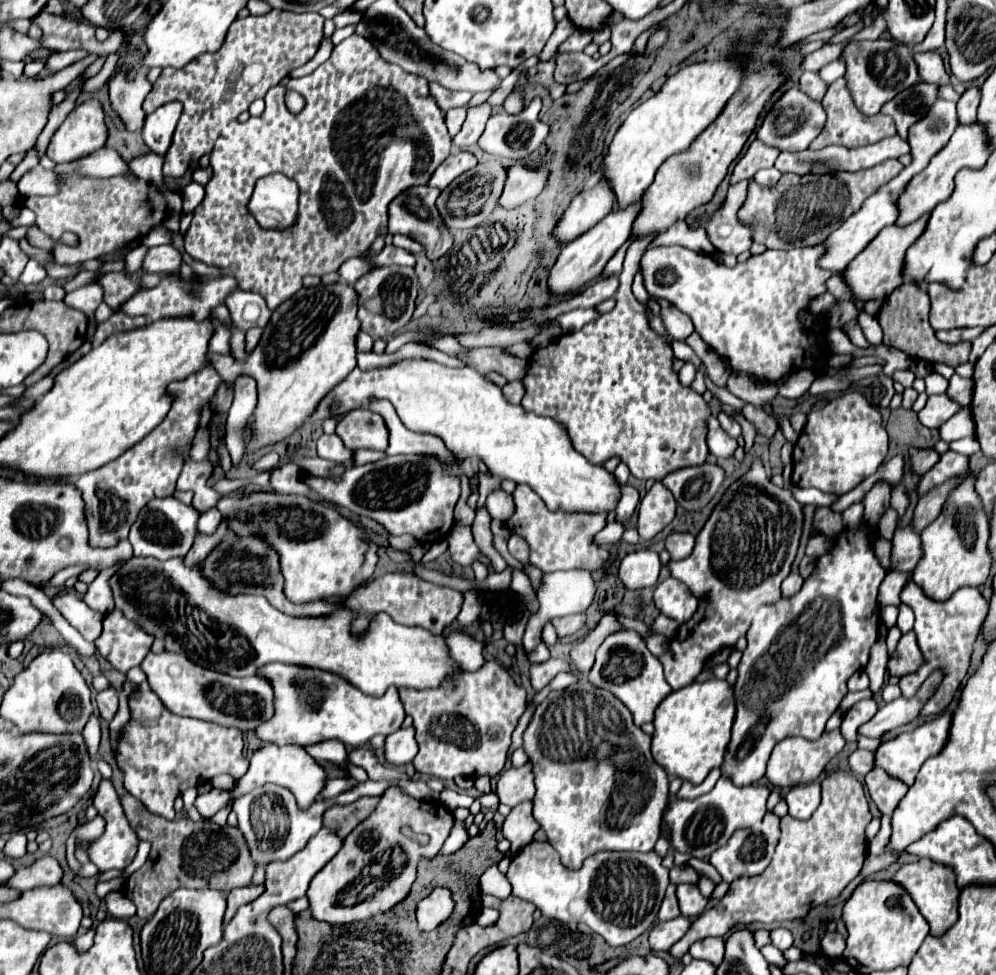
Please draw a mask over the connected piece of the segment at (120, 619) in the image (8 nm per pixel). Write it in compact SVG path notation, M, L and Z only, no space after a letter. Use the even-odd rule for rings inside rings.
M114 609L104 617L102 633L94 641L98 653L112 663L120 673L128 673L132 667L140 665L150 651L154 637L146 635L136 623L128 621L122 611Z

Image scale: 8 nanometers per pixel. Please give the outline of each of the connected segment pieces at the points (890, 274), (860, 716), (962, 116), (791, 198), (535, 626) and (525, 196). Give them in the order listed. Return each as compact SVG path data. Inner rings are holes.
M924 215L924 219L918 219L908 227L896 227L896 225L884 227L884 231L880 231L880 235L860 255L856 255L856 259L852 259L852 263L842 273L842 281L850 287L850 293L856 301L866 303L870 299L886 299L904 281L900 275L904 253L910 247L910 243L914 243L914 239L920 237L926 223L928 215Z
M866 699L866 701L858 701L842 719L840 731L844 735L846 741L856 741L858 737L858 727L864 725L868 719L872 719L872 715L876 715L878 705L874 703L874 699Z
M968 87L966 93L958 101L958 123L960 125L970 125L976 121L978 103L980 103L980 89Z
M890 159L872 169L860 169L856 173L846 171L826 175L784 173L780 181L772 187L762 187L756 181L750 181L748 197L738 211L738 221L752 227L754 241L764 243L768 249L820 245L852 213L856 213L870 195L874 195L902 169L904 165L898 159Z
M572 569L572 571L554 571L554 573L544 573L542 575L542 585L540 585L540 593L538 593L538 601L540 601L540 611L536 615L530 617L528 625L526 625L526 633L524 633L524 649L526 651L534 651L534 647L542 641L542 627L544 621L550 621L554 617L566 617L566 615L574 615L574 613L582 613L584 609L588 609L588 605L592 603L596 585L590 577L588 571L582 569Z
M514 163L506 171L506 187L500 197L500 207L504 209L514 209L532 197L536 197L546 179L548 179L548 167L528 167L522 163Z

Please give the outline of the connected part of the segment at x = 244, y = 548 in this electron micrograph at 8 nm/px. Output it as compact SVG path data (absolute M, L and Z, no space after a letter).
M226 535L224 541L204 559L202 563L204 575L216 583L216 587L222 587L224 591L232 593L246 593L246 595L264 595L276 609L288 613L288 615L330 615L332 607L328 607L324 601L316 603L304 603L294 605L288 601L282 593L282 579L278 573L278 559L274 551L268 551L264 543L256 543L254 539L236 539L236 535Z

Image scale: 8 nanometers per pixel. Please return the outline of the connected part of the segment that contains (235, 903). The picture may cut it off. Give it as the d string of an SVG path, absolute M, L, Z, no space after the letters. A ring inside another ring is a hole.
M250 883L246 887L238 887L238 889L232 889L230 895L228 895L228 909L226 909L226 915L224 915L224 925L230 923L230 919L234 917L234 913L238 911L238 907L254 901L260 893L264 891L264 885L256 885L256 883Z

